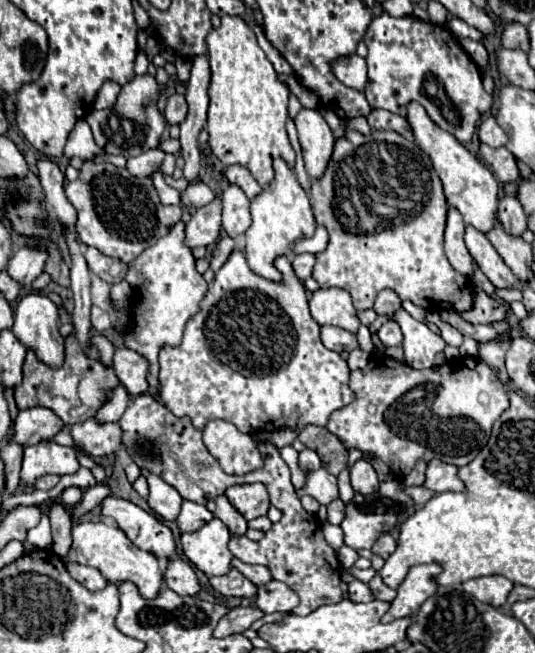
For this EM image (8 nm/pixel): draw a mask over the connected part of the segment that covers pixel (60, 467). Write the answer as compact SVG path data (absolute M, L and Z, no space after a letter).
M40 441L38 445L24 447L22 483L34 485L42 475L72 475L80 469L78 453L72 447L58 445L54 441Z

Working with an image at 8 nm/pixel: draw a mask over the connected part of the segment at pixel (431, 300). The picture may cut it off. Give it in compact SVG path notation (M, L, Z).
M346 131L346 137L336 141L334 155L324 177L312 181L314 217L328 229L328 247L316 255L312 277L320 287L338 287L352 295L358 311L370 309L382 289L394 289L400 299L408 299L428 311L440 311L446 305L456 311L472 307L472 289L466 277L460 277L444 255L444 229L448 203L442 193L440 177L436 175L430 157L416 145L394 131L374 131L364 137L358 131Z

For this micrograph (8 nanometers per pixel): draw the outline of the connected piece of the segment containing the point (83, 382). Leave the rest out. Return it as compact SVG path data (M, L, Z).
M68 335L64 363L58 369L52 369L44 363L36 363L36 353L32 349L28 351L24 361L24 381L14 387L14 399L20 411L30 407L46 407L52 409L64 421L64 427L72 427L76 425L76 421L86 421L94 417L96 409L100 409L100 405L108 401L108 395L118 385L120 381L114 375L114 369L106 367L100 359L92 361L90 357L84 357L84 349L80 349L80 341L76 341L76 335Z

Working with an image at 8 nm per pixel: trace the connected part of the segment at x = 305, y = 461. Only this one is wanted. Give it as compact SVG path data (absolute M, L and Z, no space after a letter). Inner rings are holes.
M304 449L304 451L300 453L298 465L300 465L300 469L302 469L304 473L308 473L308 469L320 469L320 467L322 467L318 455L316 455L312 449Z

